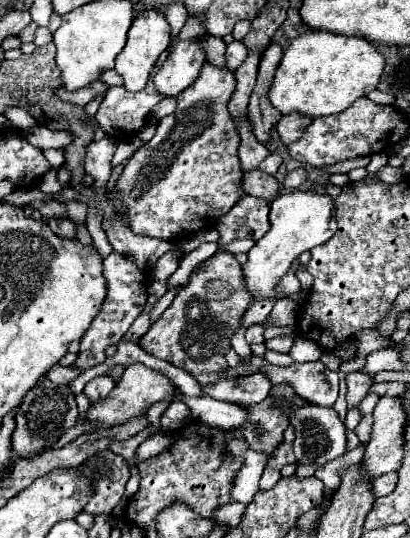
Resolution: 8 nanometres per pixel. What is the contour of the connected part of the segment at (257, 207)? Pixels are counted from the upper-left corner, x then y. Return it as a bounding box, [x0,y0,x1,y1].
[217,196,269,250]

